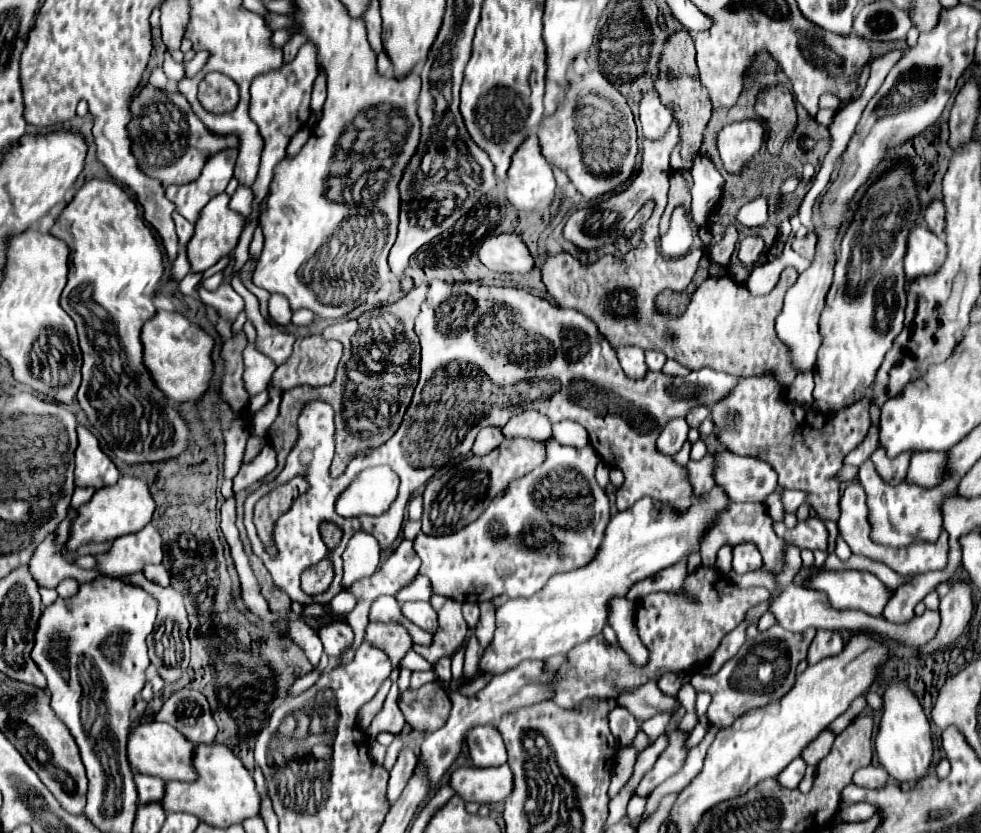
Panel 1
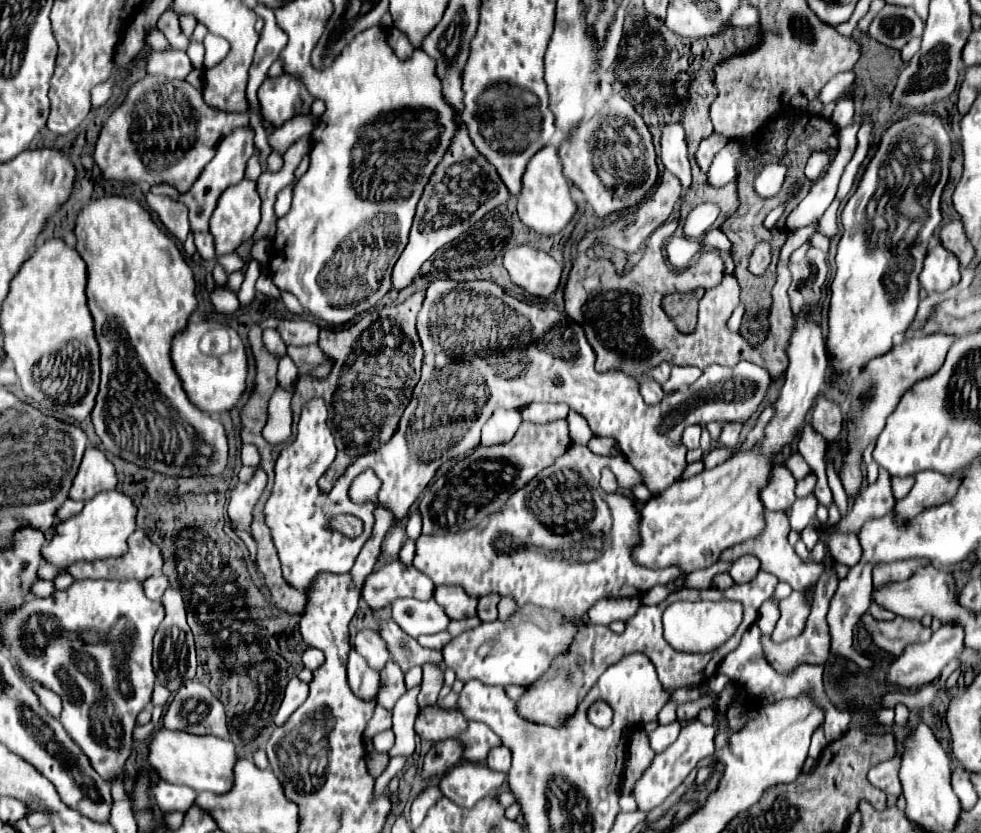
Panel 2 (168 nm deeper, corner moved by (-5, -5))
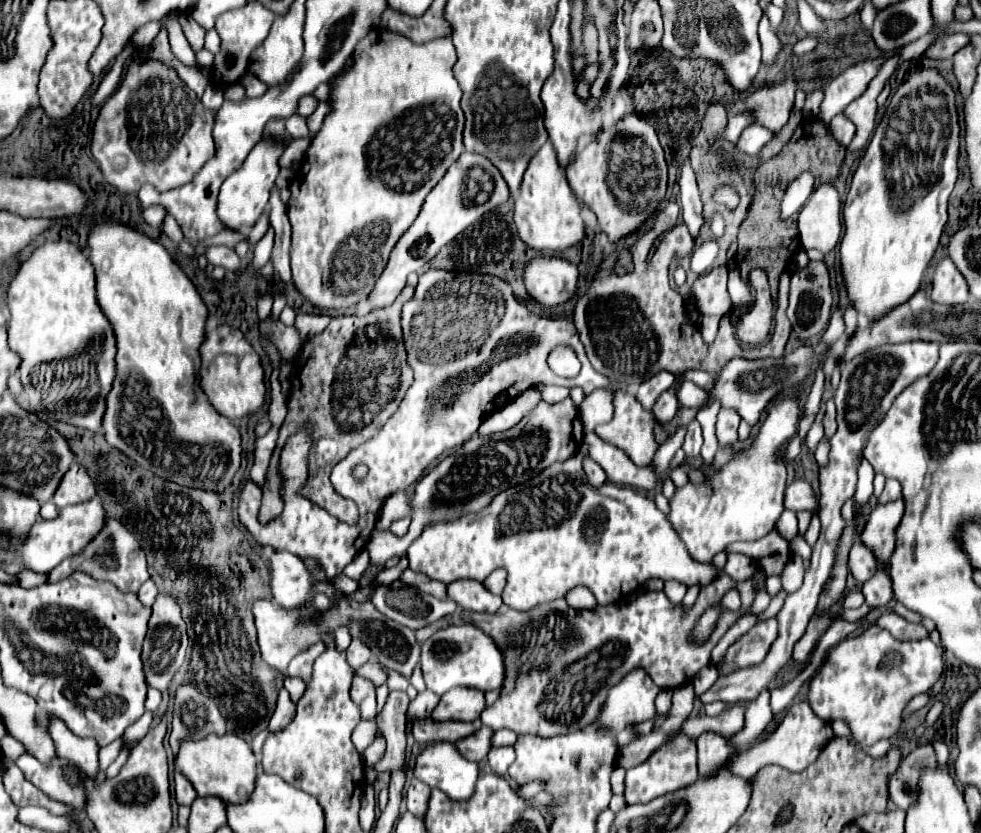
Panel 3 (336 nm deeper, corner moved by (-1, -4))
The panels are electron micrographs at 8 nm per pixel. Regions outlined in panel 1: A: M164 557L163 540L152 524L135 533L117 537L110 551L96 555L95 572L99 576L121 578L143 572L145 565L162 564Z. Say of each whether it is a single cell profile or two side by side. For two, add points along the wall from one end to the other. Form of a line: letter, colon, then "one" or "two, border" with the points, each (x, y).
A: one

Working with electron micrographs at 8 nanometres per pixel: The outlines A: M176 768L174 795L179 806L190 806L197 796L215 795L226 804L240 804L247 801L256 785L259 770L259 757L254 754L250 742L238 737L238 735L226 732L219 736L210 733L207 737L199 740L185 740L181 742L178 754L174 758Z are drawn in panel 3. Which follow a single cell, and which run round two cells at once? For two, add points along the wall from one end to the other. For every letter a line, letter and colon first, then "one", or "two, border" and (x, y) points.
A: two, border (177, 772), (179, 771), (191, 783), (198, 795)

